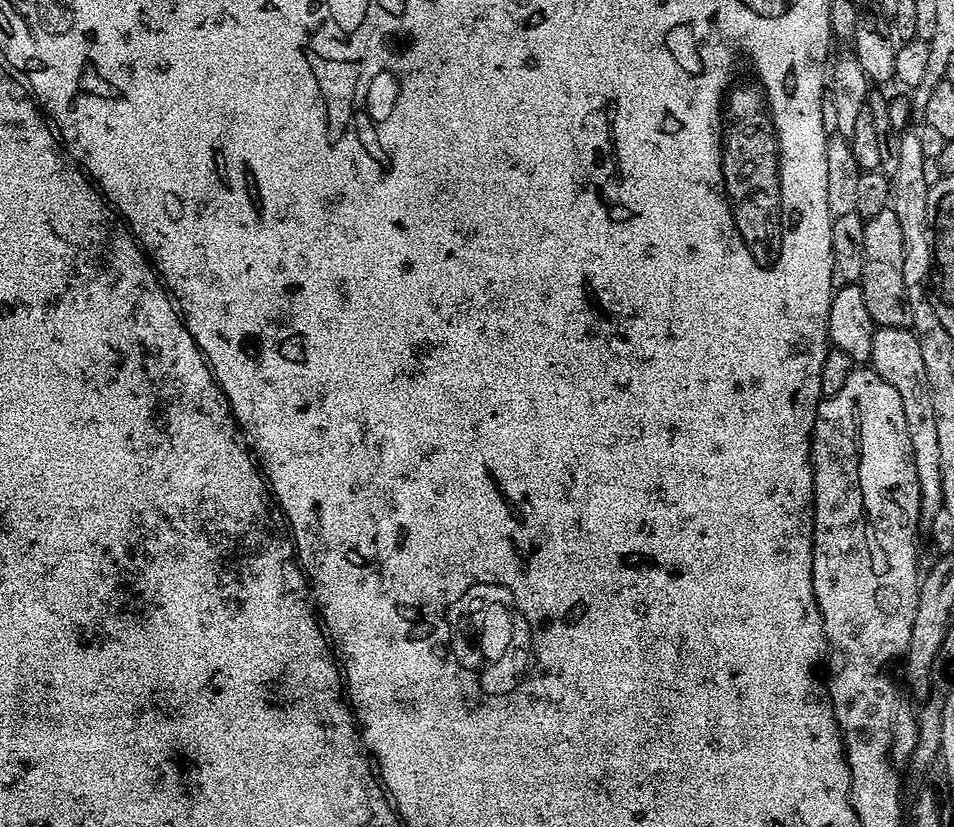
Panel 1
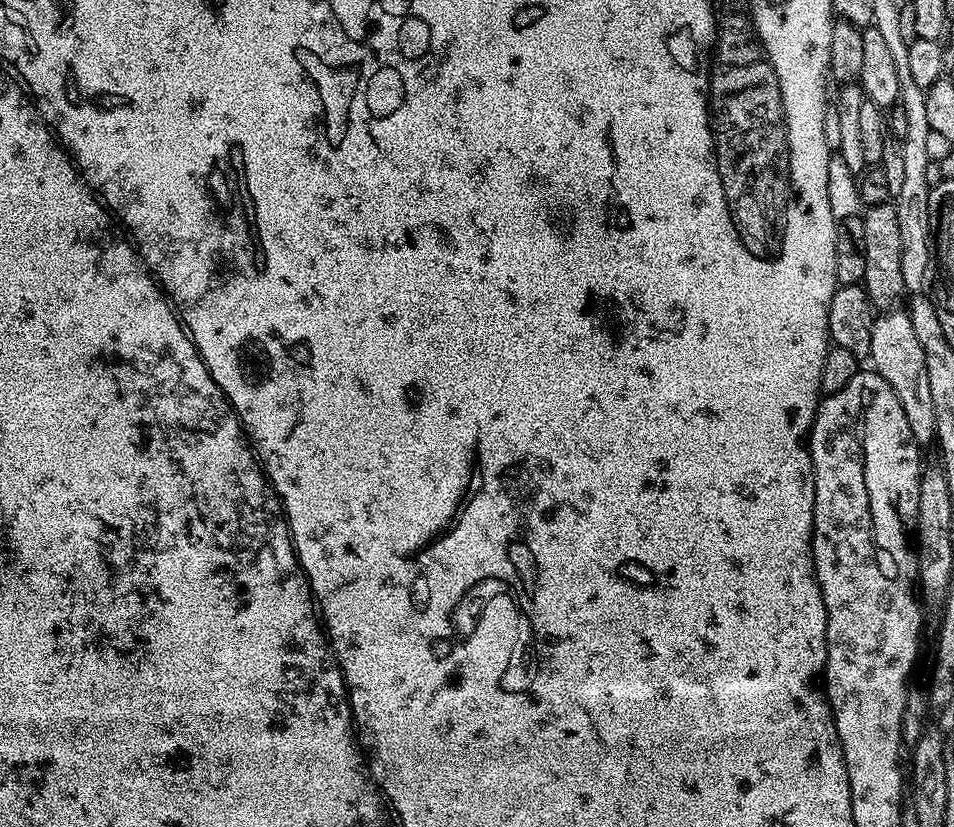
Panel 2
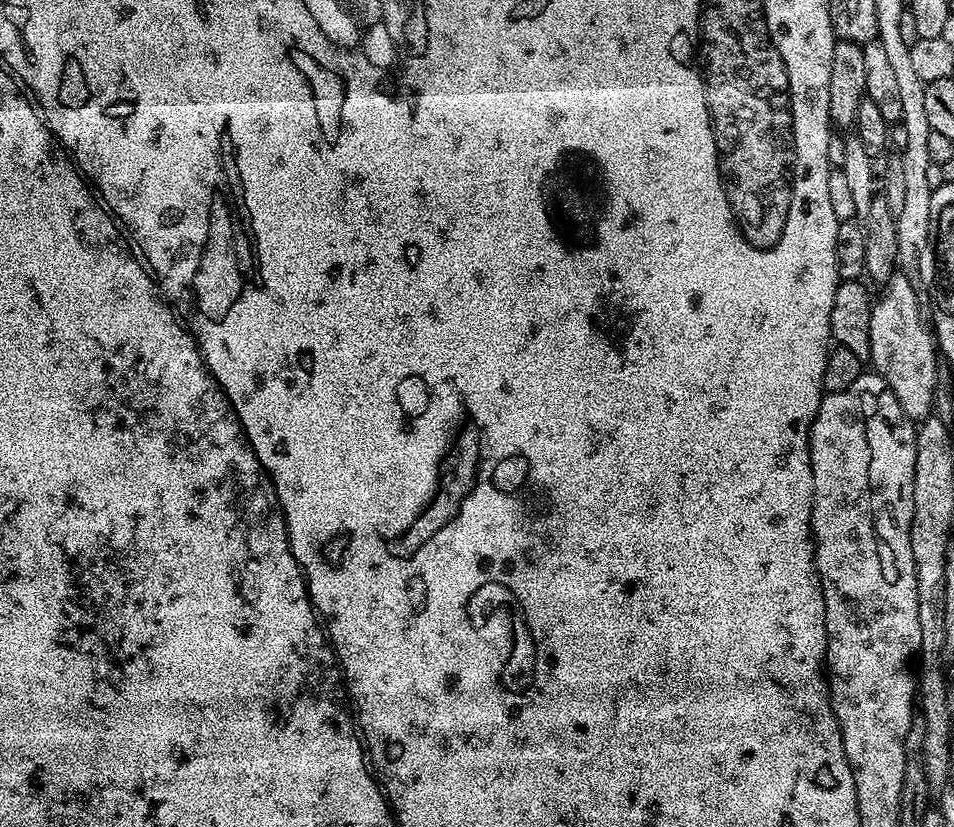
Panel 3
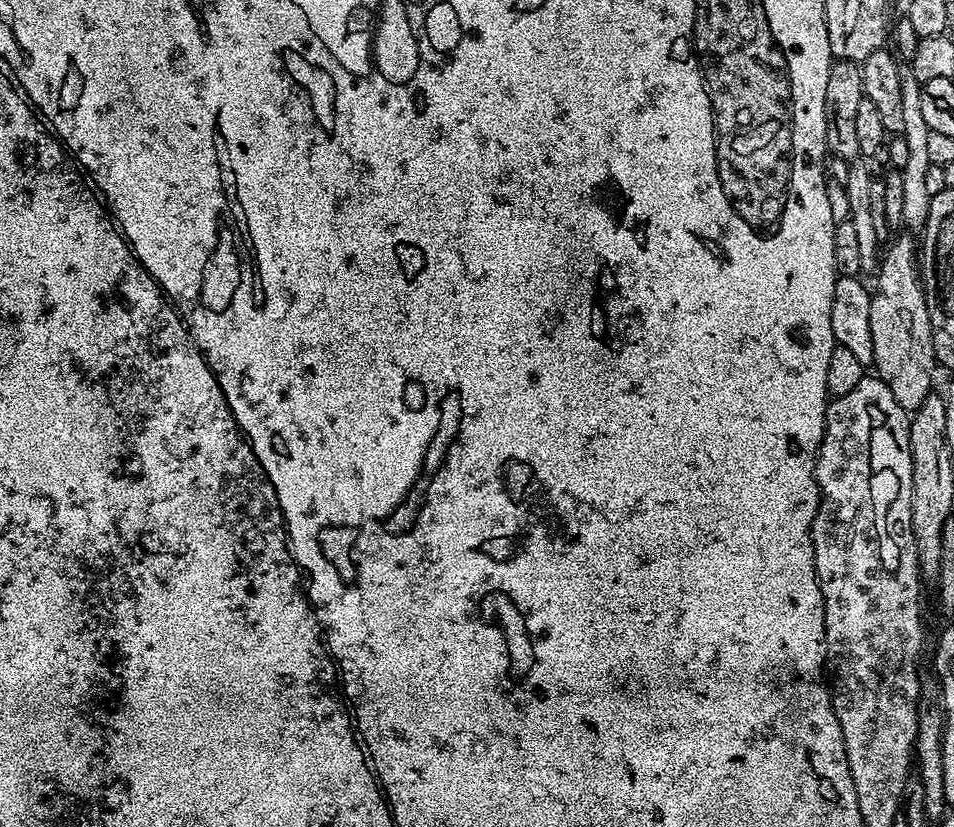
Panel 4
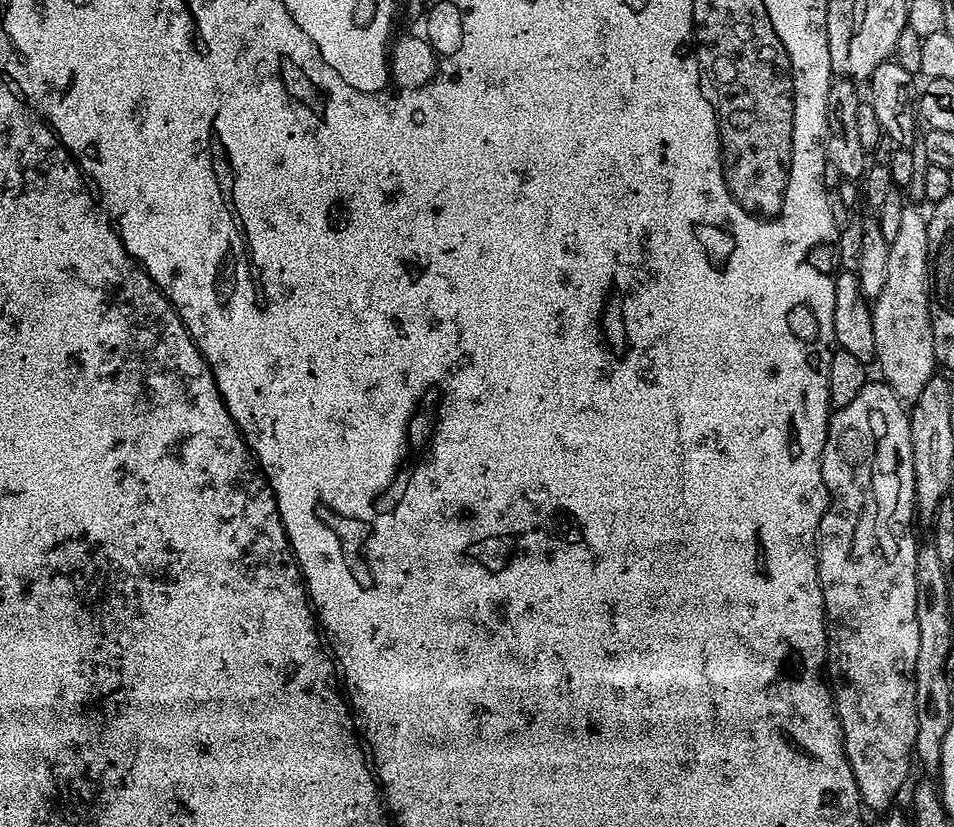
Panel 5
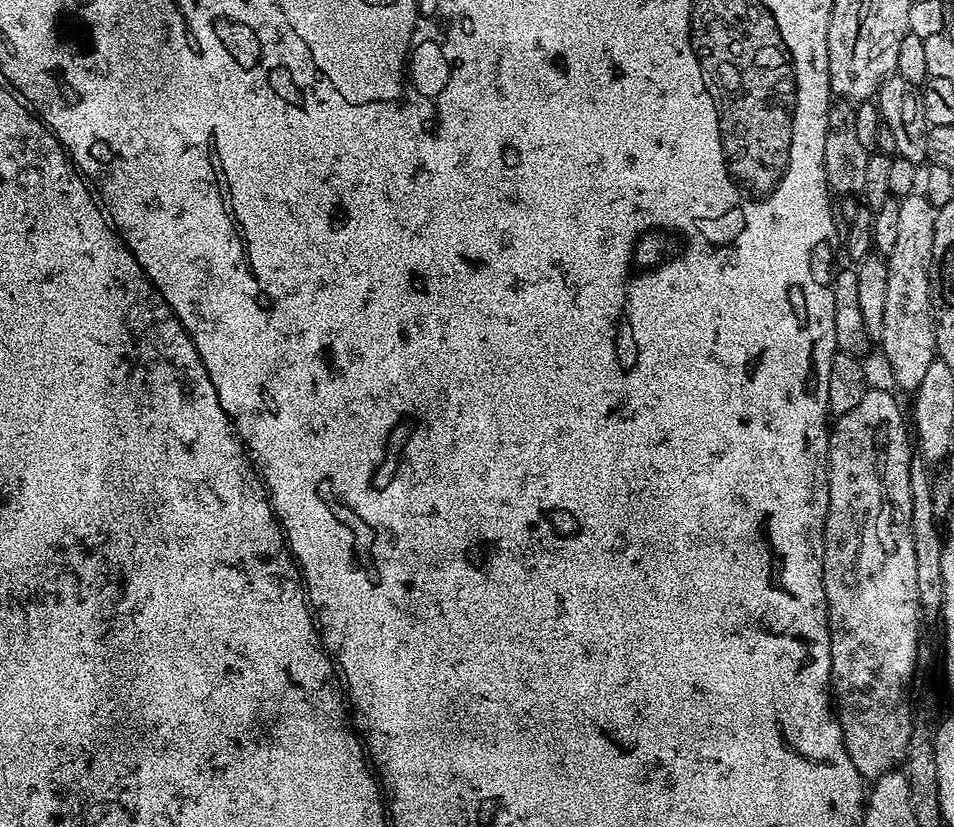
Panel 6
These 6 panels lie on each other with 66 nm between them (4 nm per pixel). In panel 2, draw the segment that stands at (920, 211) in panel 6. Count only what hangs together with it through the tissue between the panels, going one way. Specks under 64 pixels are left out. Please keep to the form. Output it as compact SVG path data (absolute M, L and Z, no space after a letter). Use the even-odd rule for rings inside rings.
M888 310L873 319L870 363L874 371L888 383L890 390L894 390L898 402L902 402L913 440L921 446L927 445L927 440L928 443L935 441L934 397L930 394L930 381L926 375L926 354L922 354L922 346L914 335L914 326L907 311Z

